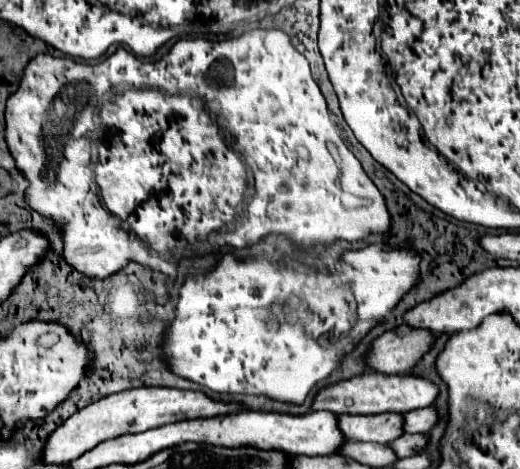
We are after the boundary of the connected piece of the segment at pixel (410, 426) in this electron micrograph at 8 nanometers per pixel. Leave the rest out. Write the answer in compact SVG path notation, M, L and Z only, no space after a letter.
M434 406L422 408L422 410L412 410L404 414L404 432L430 432L438 424L438 410Z

